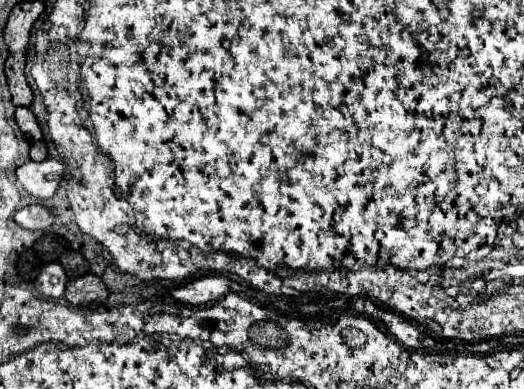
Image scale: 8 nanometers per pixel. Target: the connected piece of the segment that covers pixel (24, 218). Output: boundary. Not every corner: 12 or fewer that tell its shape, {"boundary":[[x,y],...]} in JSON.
{"boundary":[[44,205],[16,211],[16,223],[24,229],[48,229],[54,215]]}

